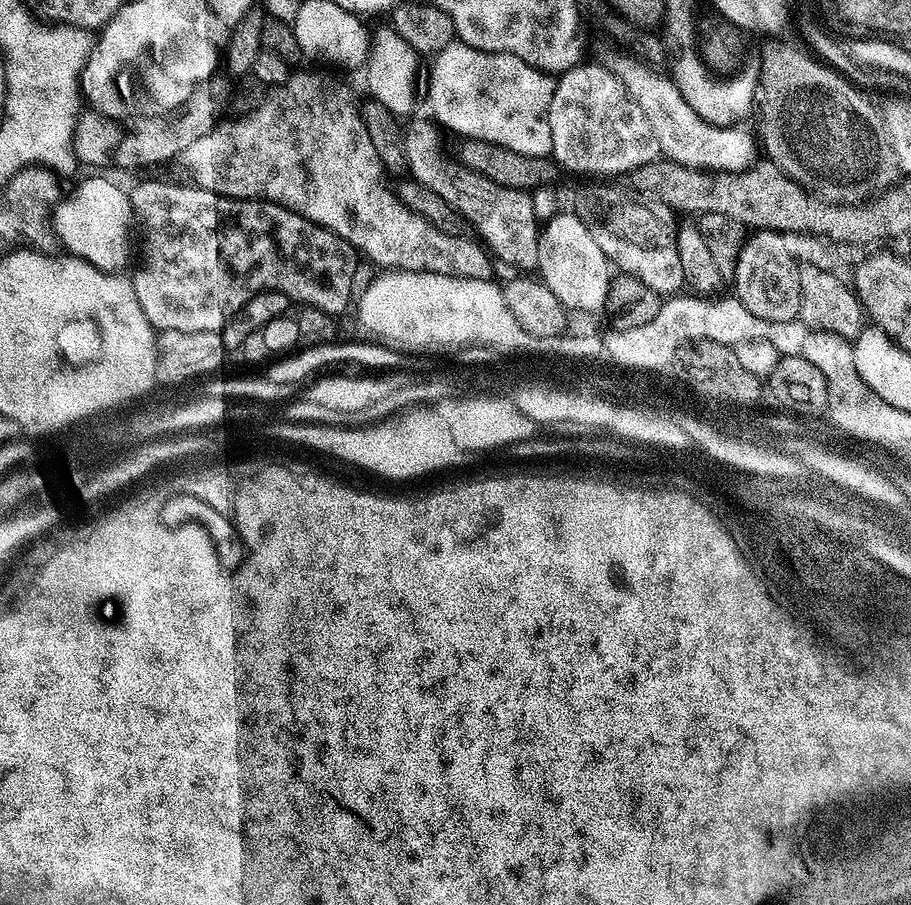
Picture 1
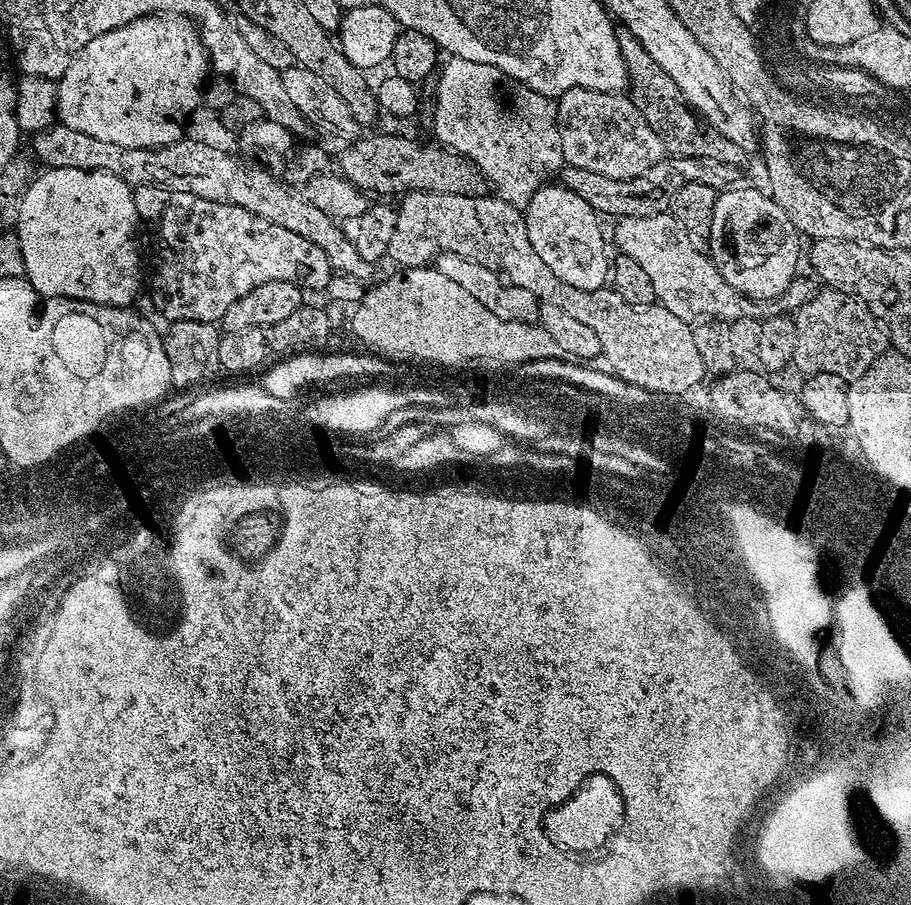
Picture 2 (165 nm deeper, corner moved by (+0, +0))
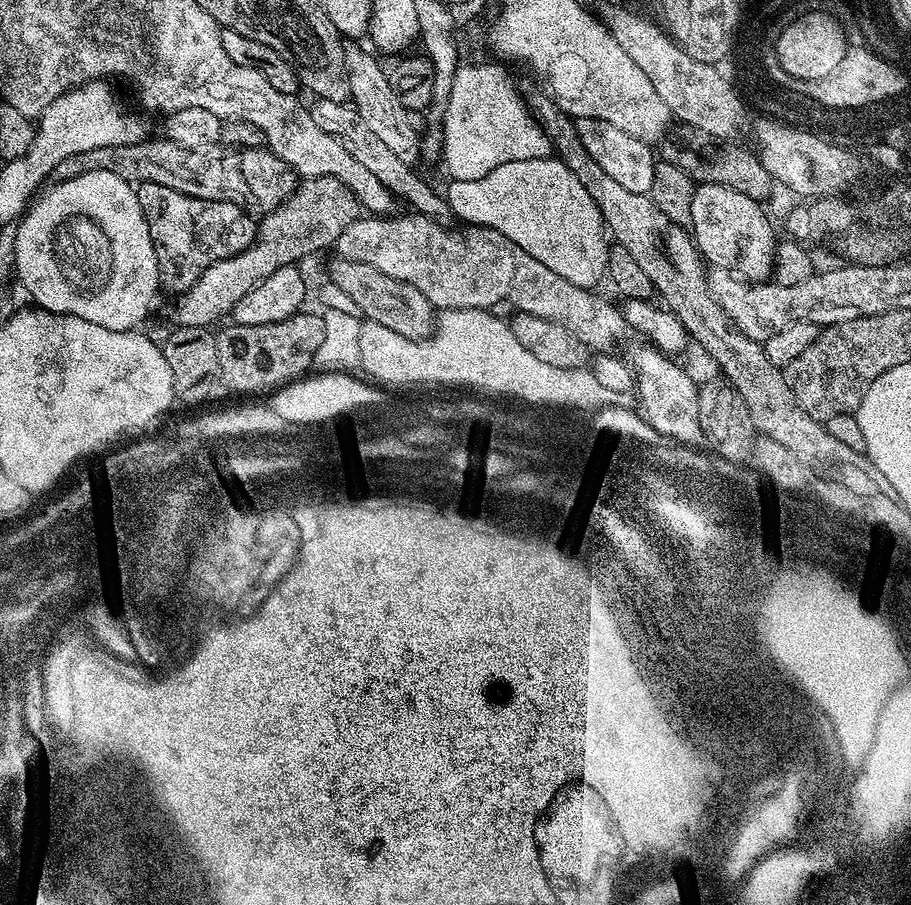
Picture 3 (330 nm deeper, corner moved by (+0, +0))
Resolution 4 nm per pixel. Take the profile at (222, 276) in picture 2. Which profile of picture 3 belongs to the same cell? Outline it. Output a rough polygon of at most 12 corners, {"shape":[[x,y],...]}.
{"shape":[[135,185],[163,291],[256,242],[228,200]]}

